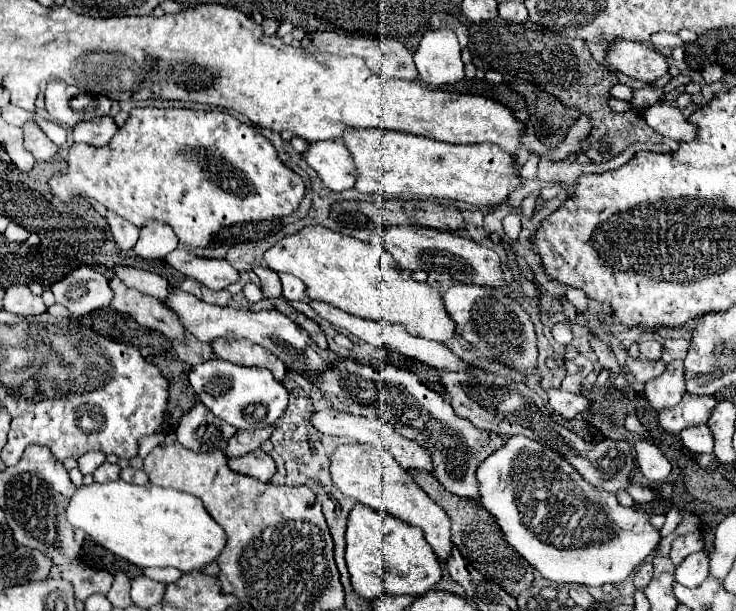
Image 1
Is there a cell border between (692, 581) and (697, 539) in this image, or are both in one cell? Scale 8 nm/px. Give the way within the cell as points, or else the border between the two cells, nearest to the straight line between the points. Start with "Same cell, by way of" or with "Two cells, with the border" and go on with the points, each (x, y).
Two cells, with the border (676, 567), (687, 556), (704, 550)

